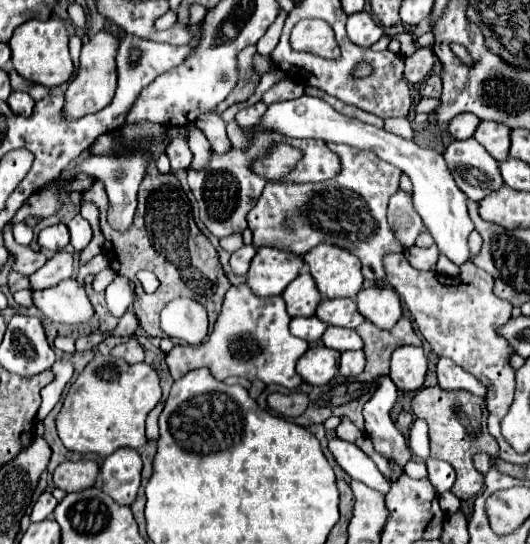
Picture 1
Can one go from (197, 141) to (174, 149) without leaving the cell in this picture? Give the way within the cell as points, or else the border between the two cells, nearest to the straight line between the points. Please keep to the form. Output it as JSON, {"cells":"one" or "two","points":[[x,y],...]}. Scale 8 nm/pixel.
{"cells":"two","points":[[187,139],[188,146],[190,147],[190,150],[193,154],[192,163],[190,164],[189,169]]}

